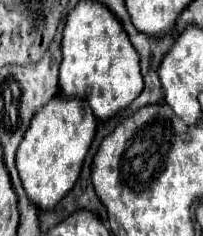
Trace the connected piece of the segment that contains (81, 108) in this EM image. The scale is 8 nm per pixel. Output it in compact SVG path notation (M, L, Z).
M58 94L44 104L32 118L16 152L16 168L30 202L40 210L52 210L56 202L72 190L80 176L82 160L92 144L96 116L82 98L66 98Z

